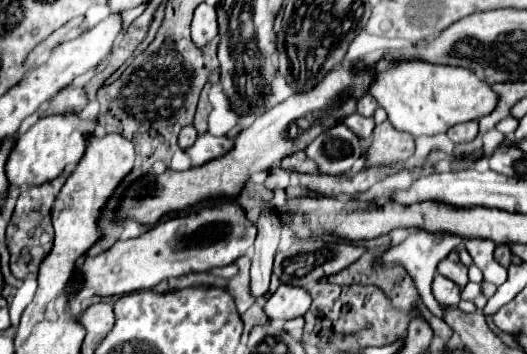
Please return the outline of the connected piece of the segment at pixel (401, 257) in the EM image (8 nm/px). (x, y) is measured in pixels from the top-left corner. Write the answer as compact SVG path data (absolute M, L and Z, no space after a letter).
M415 232L415 234L409 234L403 242L395 244L395 246L389 246L377 260L375 264L377 266L401 266L413 280L413 284L417 286L425 306L435 314L435 316L443 316L443 308L437 304L437 300L433 298L433 292L431 292L431 282L433 282L433 276L437 272L437 262L443 260L451 250L455 250L461 242L457 240L457 236L429 236L427 232Z

